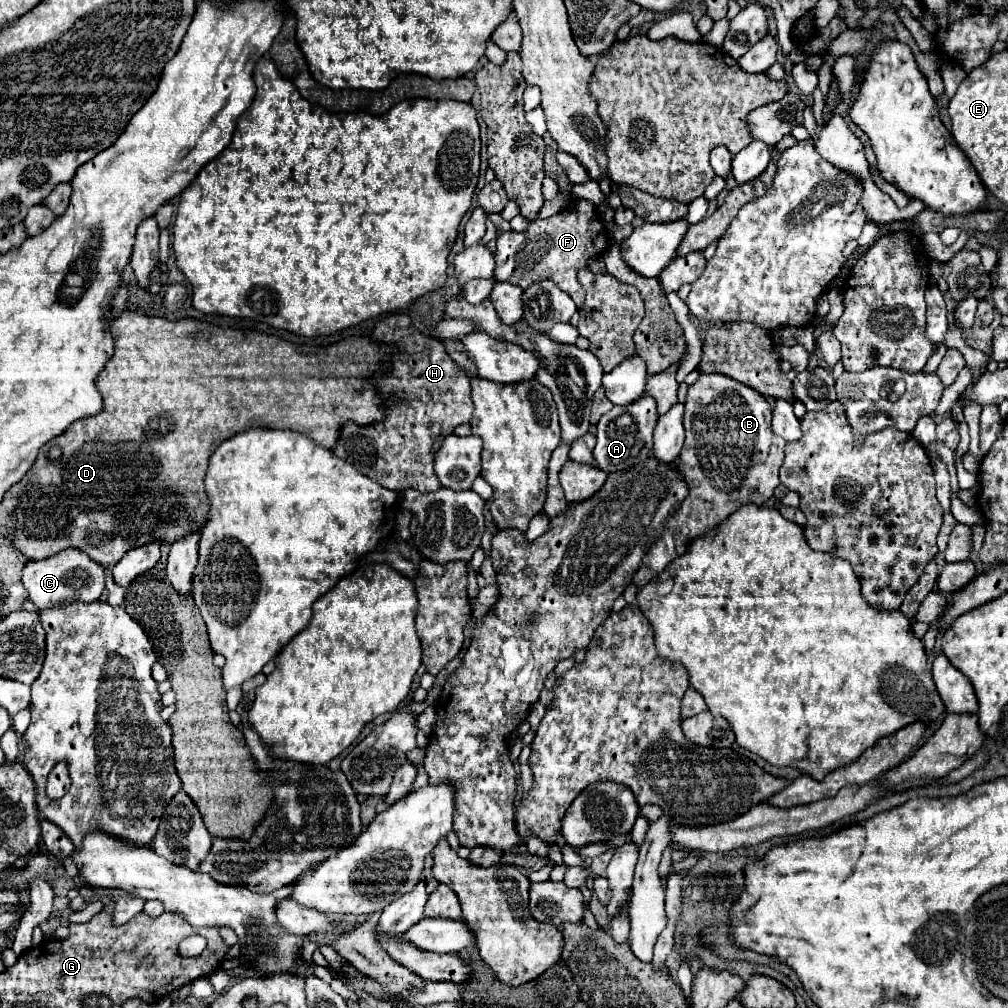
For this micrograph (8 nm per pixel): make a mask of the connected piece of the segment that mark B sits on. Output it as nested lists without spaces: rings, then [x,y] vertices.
[[[702,374],[698,382],[688,388],[684,406],[686,406],[684,410],[686,442],[680,456],[674,460],[674,464],[680,470],[680,476],[684,478],[684,482],[688,484],[690,494],[686,496],[684,504],[668,518],[664,532],[650,544],[640,568],[632,578],[638,588],[642,588],[642,584],[648,584],[648,580],[656,580],[656,576],[660,576],[660,572],[664,572],[664,568],[676,556],[688,550],[690,540],[706,536],[730,514],[734,514],[742,504],[762,506],[774,494],[774,488],[780,484],[778,470],[784,460],[786,440],[780,440],[780,436],[772,432],[772,426],[770,426],[772,406],[760,392],[722,374]]]

